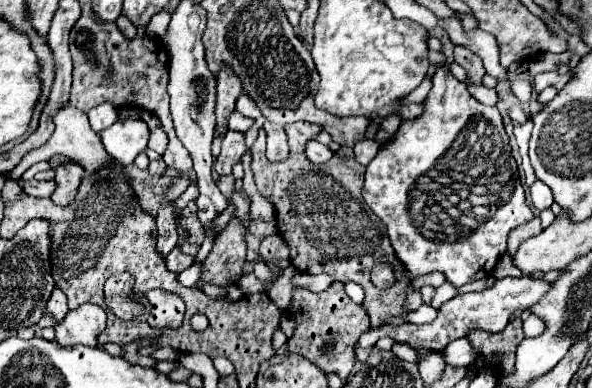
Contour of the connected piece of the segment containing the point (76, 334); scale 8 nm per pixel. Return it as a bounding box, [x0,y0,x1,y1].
[55,305,107,347]

